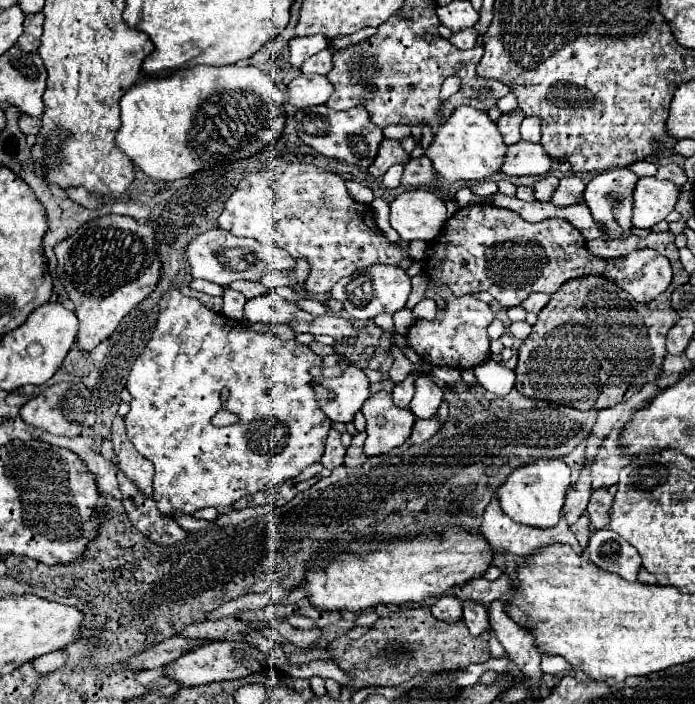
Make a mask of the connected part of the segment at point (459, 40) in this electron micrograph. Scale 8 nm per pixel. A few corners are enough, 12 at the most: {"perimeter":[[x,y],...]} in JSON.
{"perimeter":[[473,28],[451,36],[455,48],[467,50],[475,46],[477,38]]}

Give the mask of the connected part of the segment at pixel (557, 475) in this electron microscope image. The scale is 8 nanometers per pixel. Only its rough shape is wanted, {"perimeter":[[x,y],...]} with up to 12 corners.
{"perimeter":[[563,458],[517,468],[497,490],[517,524],[559,524],[571,470]]}

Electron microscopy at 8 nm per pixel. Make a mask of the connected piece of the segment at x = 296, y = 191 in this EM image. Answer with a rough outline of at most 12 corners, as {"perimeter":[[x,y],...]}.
{"perimeter":[[273,160],[245,176],[219,226],[307,258],[329,292],[399,264],[341,176]]}

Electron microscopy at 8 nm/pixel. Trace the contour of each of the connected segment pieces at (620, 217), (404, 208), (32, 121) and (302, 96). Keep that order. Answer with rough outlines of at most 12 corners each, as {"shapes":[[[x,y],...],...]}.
{"shapes":[[[631,168],[597,174],[585,204],[603,228],[601,238],[631,234]],[[427,190],[391,202],[391,226],[407,242],[435,240],[445,202]],[[21,116],[19,126],[23,134],[37,134],[39,118]],[[301,74],[289,86],[289,104],[309,108],[333,94],[327,76]]]}

